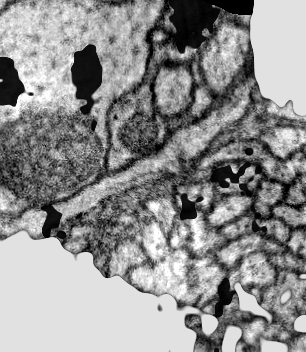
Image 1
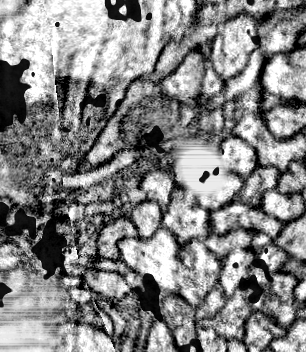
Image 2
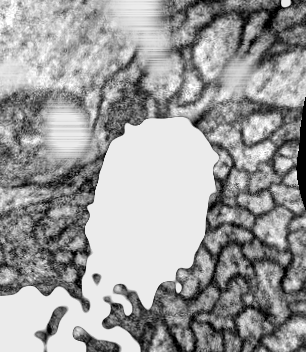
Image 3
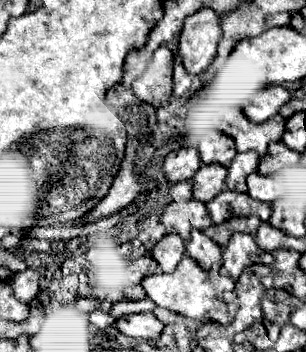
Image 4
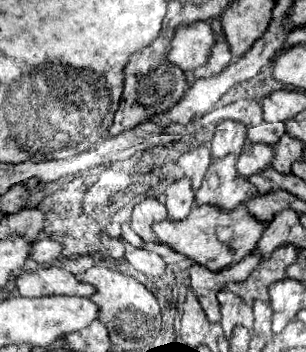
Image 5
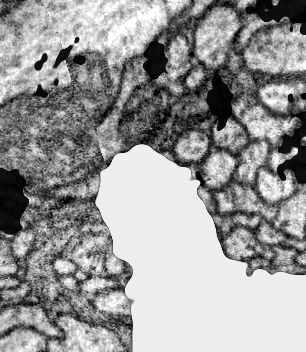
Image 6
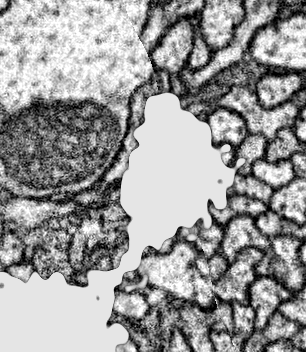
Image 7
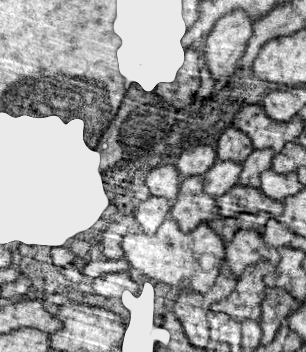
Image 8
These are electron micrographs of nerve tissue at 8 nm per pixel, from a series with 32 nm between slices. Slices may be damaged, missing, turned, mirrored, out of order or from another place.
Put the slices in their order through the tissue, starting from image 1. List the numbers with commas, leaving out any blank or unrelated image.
1, 5, 3, 7, 2, 4, 8, 6

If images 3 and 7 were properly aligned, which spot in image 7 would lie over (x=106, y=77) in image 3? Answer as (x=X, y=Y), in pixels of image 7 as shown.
(x=130, y=90)

